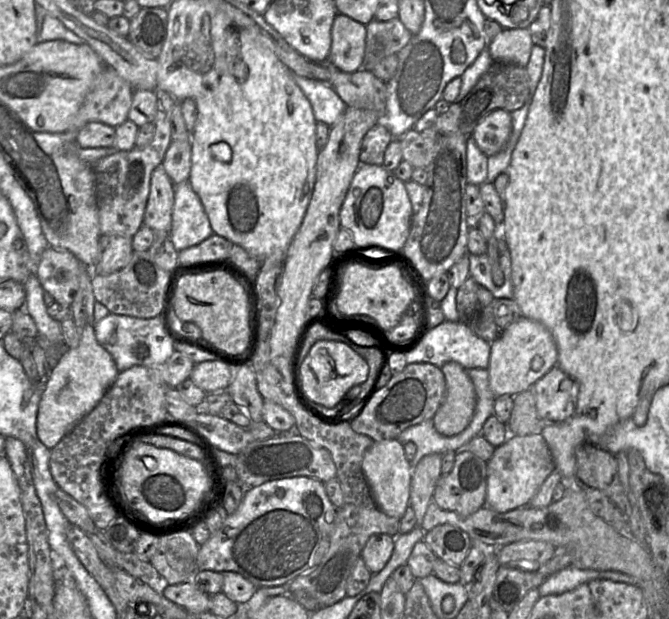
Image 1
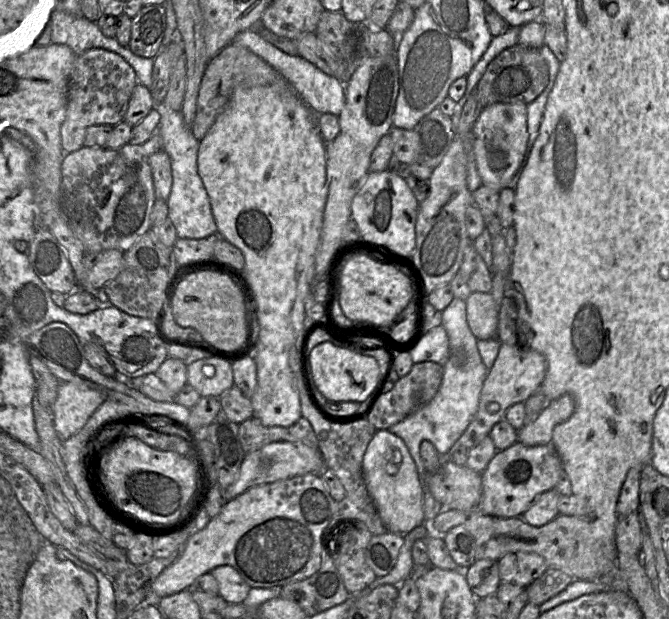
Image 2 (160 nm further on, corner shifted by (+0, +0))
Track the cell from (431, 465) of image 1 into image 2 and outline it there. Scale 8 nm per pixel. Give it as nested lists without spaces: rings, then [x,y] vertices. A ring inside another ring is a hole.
[[[502,343],[499,347],[497,358],[489,369],[480,392],[480,400],[477,412],[461,437],[454,443],[451,449],[440,454],[440,466],[451,460],[453,453],[459,447],[471,449],[483,438],[489,435],[492,427],[504,420],[505,413],[512,405],[522,402],[539,390],[547,370],[545,357],[539,352],[520,345],[510,346]]]

